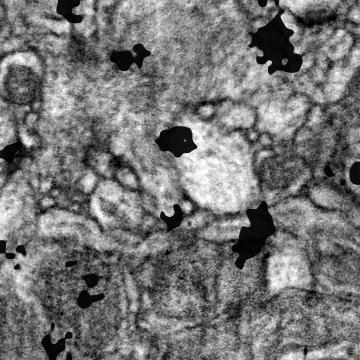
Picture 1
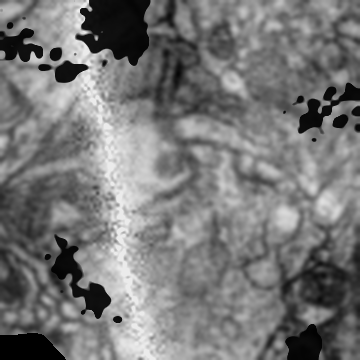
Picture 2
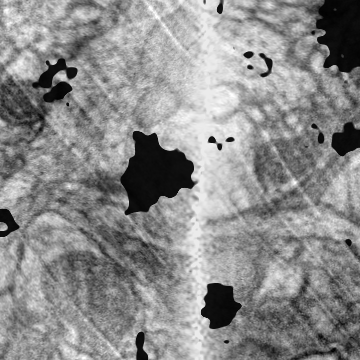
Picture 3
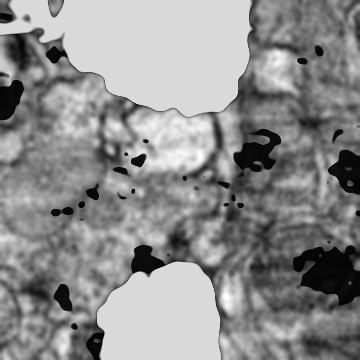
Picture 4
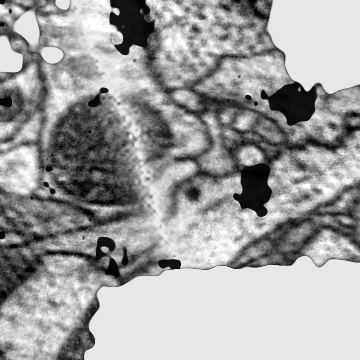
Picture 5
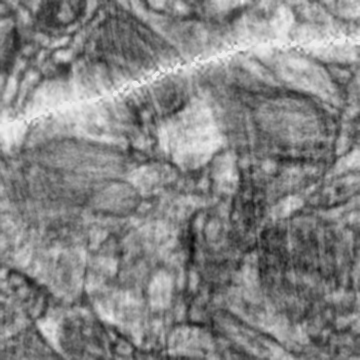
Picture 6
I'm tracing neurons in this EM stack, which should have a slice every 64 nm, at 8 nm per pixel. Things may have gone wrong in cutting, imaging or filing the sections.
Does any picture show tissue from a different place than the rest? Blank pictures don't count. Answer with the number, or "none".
5

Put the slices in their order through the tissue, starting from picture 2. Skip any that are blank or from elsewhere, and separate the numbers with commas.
2, 6, 3, 4, 1

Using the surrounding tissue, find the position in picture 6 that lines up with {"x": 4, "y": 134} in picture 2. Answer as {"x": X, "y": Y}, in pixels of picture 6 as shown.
{"x": 188, "y": 9}

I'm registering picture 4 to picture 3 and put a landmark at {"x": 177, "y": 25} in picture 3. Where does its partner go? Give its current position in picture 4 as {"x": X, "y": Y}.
{"x": 12, "y": 195}

